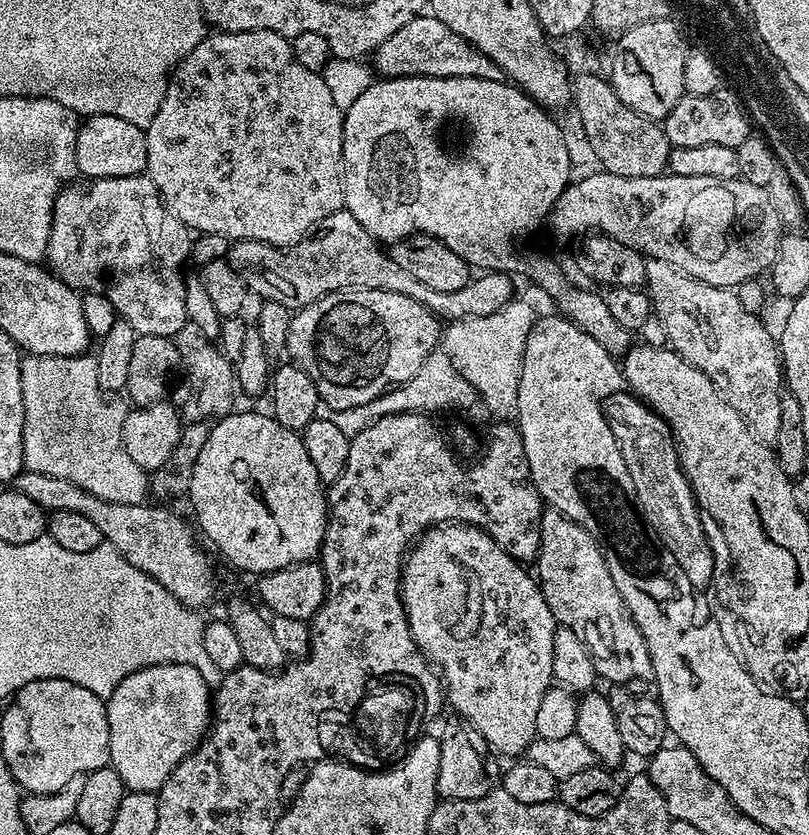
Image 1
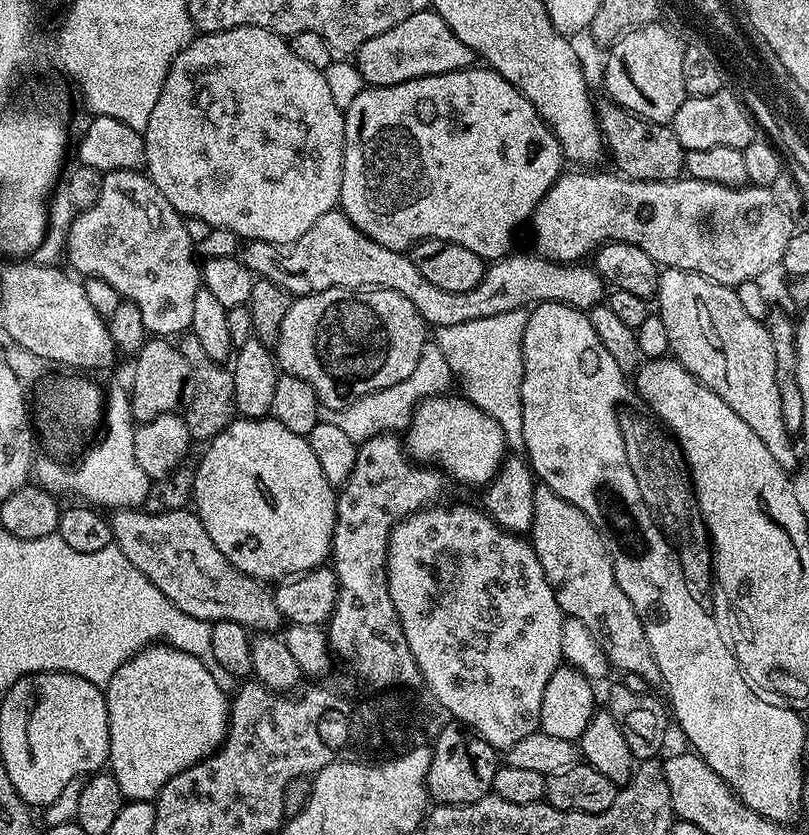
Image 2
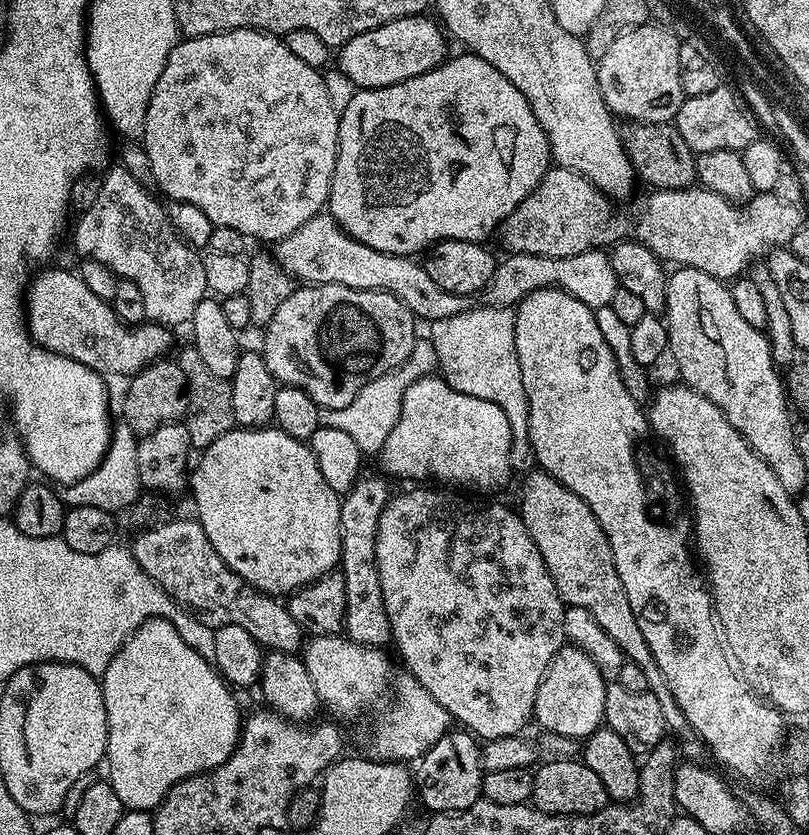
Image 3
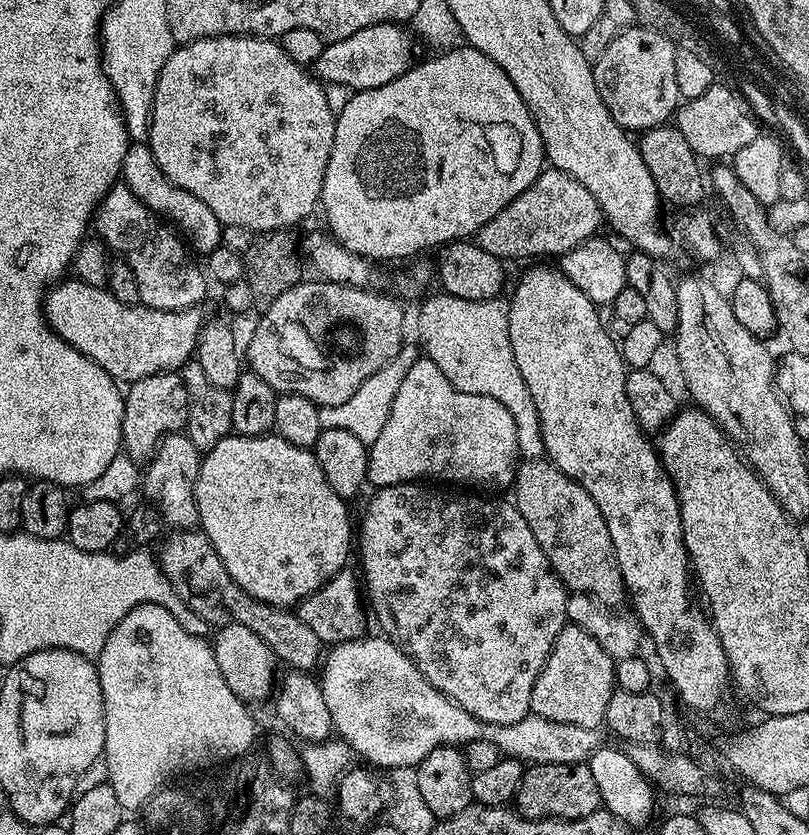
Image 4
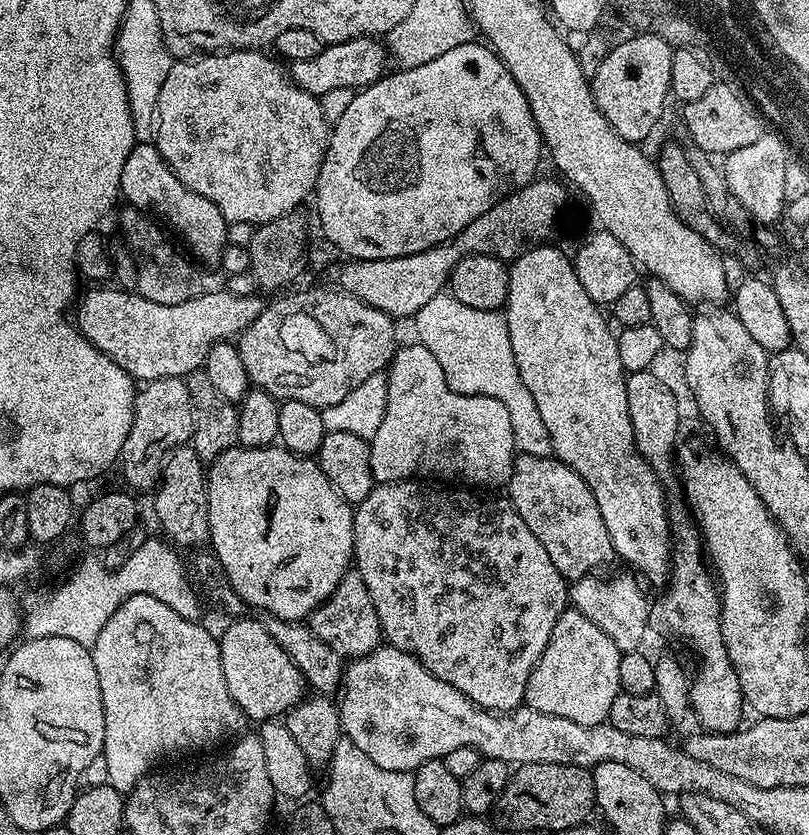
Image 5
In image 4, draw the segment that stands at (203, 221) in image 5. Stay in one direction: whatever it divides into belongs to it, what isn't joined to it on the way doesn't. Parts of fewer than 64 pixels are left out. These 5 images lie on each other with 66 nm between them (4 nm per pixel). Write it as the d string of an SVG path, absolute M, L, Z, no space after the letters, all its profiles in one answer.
M129 143L128 153L124 159L122 180L150 211L155 212L161 218L167 218L179 229L193 253L207 254L215 248L221 247L222 226L218 222L218 218L214 218L210 206L206 206L206 202L202 202L200 199L194 198L194 194L186 194L186 190L174 186L174 182L170 182L166 178L166 174L162 174L162 170L154 162L154 154L148 149L147 143Z

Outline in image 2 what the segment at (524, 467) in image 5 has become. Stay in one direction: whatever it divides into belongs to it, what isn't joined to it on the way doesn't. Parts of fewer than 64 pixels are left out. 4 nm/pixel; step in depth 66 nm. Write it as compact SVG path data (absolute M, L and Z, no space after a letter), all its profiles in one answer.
M537 483L530 543L538 554L538 562L542 562L546 578L552 583L558 606L565 616L578 618L578 622L592 631L600 641L600 649L607 654L609 665L613 669L620 668L621 673L638 674L649 689L663 689L662 670L658 670L658 662L654 662L646 630L634 610L634 602L630 602L622 586L618 586L608 542L600 529L592 525L590 518L586 518L578 506L570 506L566 498L558 498L554 490Z

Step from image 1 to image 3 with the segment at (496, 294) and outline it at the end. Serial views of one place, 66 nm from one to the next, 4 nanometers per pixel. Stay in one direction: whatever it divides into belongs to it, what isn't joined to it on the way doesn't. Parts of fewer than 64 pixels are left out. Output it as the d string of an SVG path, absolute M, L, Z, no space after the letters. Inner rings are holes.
M321 214L310 218L310 222L302 222L302 226L294 230L294 234L290 234L285 240L275 241L274 248L274 259L280 264L280 268L286 270L286 274L290 274L301 285L337 284L358 290L389 292L394 294L394 298L401 300L420 322L450 318L454 314L462 314L466 307L466 298L462 294L450 294L450 290L434 286L423 263L411 256L395 256L382 250L374 250L350 238L330 214ZM595 248L570 258L546 258L538 254L505 255L496 265L490 282L482 293L483 303L488 306L515 306L525 300L529 294L539 288L561 288L566 294L586 302L593 310L607 308L612 303L614 294L620 288L614 274L612 257L607 251Z

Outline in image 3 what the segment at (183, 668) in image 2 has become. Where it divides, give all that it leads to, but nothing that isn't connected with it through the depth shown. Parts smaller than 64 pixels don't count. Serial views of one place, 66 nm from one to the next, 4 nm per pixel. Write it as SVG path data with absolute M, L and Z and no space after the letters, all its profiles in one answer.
M154 616L151 620L142 622L142 626L138 626L138 630L134 630L134 634L130 634L130 638L121 646L120 651L114 654L110 666L106 666L102 677L102 687L106 702L106 722L108 723L108 751L106 753L108 776L106 776L106 780L111 784L114 794L118 794L118 802L122 802L125 809L134 812L152 812L159 808L161 802L164 801L165 794L179 780L198 776L202 772L222 766L222 762L226 762L226 758L230 758L230 754L240 741L242 711L240 712L235 698L232 697L233 689L216 671L213 661L202 658L202 654L198 654L198 650L194 650L194 646L186 646L186 642L182 642L182 634L178 634L176 627L170 621L162 619L161 616Z

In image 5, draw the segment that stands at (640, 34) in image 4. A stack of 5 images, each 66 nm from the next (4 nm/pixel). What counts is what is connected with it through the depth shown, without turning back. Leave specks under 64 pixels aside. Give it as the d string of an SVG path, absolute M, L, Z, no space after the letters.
M649 32L632 34L621 44L613 43L590 76L592 97L602 110L606 122L626 142L639 145L656 128L664 112L664 99L669 99L672 45Z

